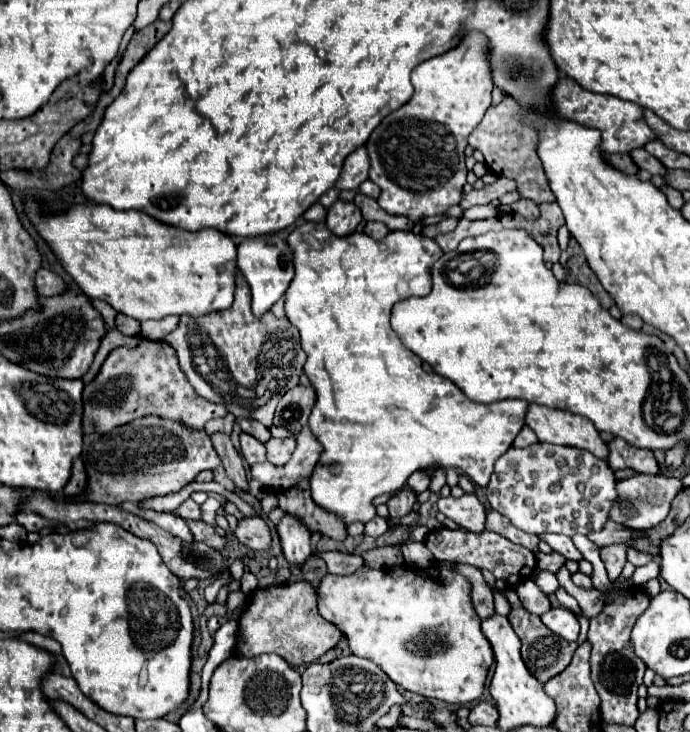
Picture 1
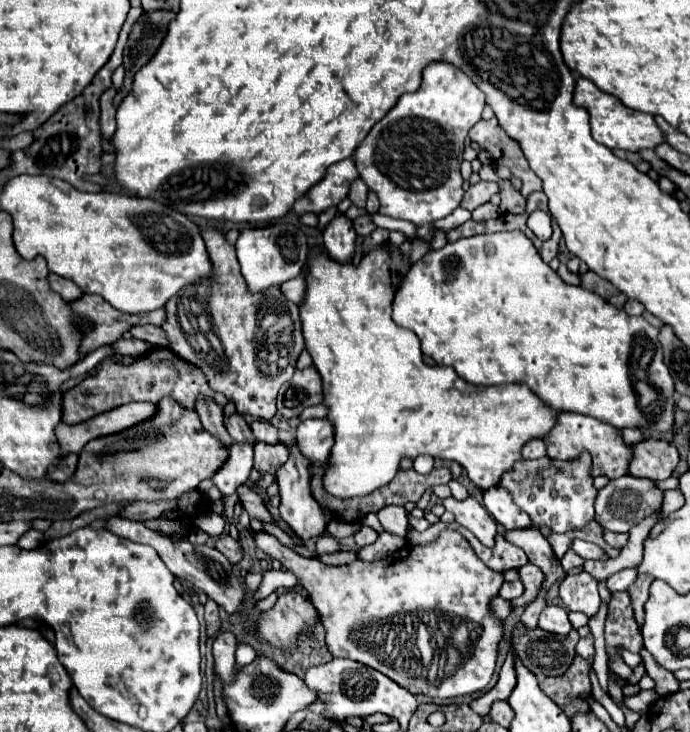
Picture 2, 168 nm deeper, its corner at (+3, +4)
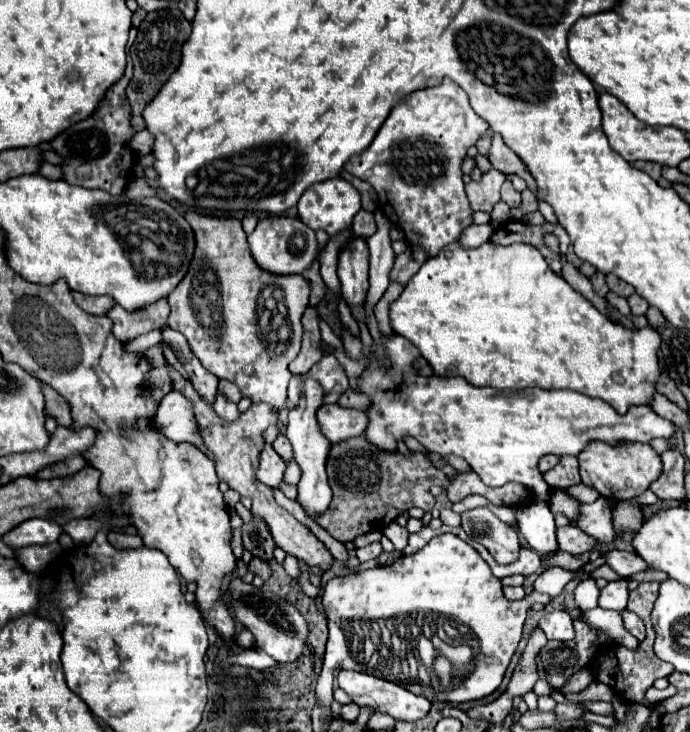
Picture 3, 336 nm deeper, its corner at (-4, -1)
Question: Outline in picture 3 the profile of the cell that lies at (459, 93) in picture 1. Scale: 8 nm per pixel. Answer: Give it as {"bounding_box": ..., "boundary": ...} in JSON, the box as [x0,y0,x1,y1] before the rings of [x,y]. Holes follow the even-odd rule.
{"bounding_box":[344,80,488,256],"boundary":[[[444,80],[440,86],[416,90],[400,100],[368,150],[352,156],[344,168],[372,184],[380,210],[392,224],[398,222],[408,244],[424,246],[428,256],[436,256],[472,224],[474,210],[464,192],[460,164],[466,150],[486,132],[488,124],[476,116],[466,92],[456,82]]]}

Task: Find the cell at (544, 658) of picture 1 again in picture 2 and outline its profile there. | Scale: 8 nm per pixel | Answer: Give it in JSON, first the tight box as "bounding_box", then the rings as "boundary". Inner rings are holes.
{"bounding_box":[511,621,579,679],"boundary":[[[521,621],[513,627],[511,637],[511,645],[523,665],[539,679],[563,675],[575,657],[577,641],[579,633],[575,629],[571,629],[569,635],[561,637],[539,627],[527,629]]]}

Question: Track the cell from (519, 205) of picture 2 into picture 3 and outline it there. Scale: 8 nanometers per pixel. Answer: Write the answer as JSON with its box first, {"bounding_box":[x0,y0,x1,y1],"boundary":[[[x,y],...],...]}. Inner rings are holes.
{"bounding_box":[502,180,520,208],"boundary":[[[506,180],[504,186],[502,186],[502,200],[504,200],[510,208],[520,206],[520,192],[514,190],[514,186],[512,186],[510,180]]]}

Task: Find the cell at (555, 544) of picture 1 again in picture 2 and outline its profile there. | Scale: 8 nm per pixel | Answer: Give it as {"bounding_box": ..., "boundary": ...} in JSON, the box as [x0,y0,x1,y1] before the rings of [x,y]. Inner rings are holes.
{"bounding_box":[569,539,607,559],"boundary":[[[575,539],[569,549],[575,551],[575,553],[577,553],[579,557],[583,557],[583,559],[607,559],[607,553],[605,553],[601,547],[589,543],[589,541]]]}

